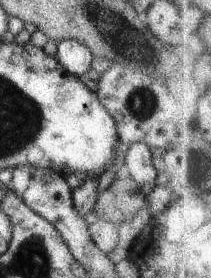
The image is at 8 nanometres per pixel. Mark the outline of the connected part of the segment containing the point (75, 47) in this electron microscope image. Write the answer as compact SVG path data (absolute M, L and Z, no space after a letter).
M62 40L61 42L57 42L55 58L68 73L82 78L91 69L90 63L92 63L93 55L79 41Z

